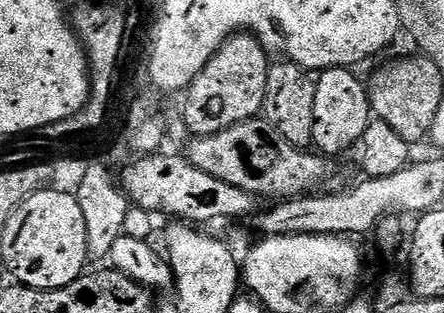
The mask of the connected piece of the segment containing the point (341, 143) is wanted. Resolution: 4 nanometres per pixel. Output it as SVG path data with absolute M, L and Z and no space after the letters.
M330 67L328 71L318 72L315 79L315 104L313 105L313 144L324 156L336 157L358 144L373 118L367 83L355 76L350 67Z

